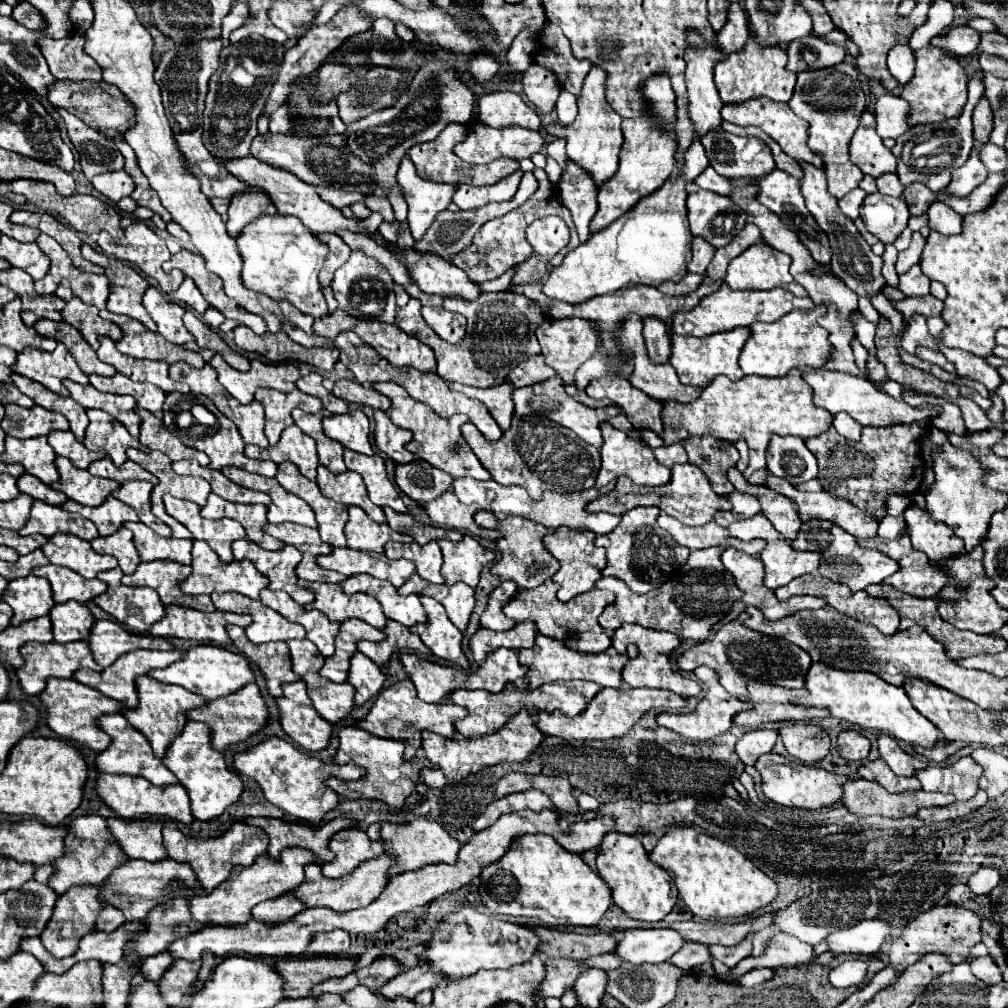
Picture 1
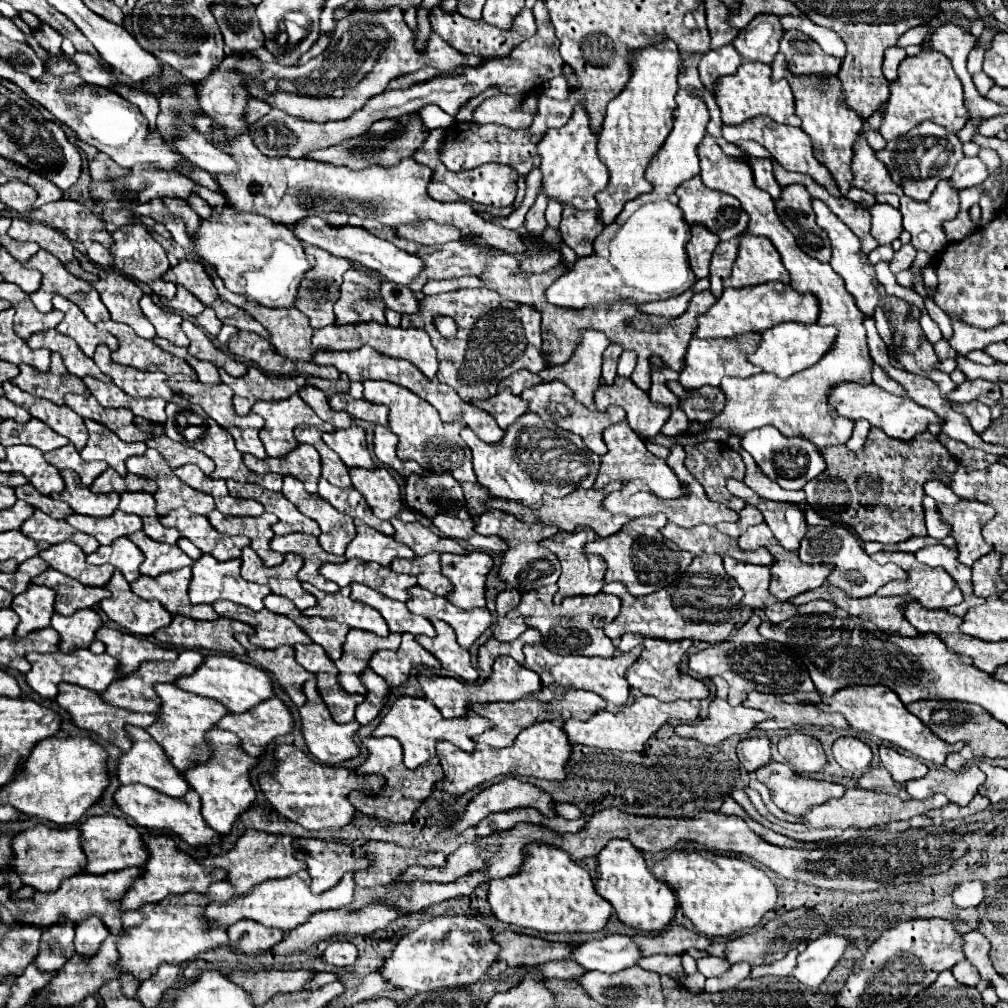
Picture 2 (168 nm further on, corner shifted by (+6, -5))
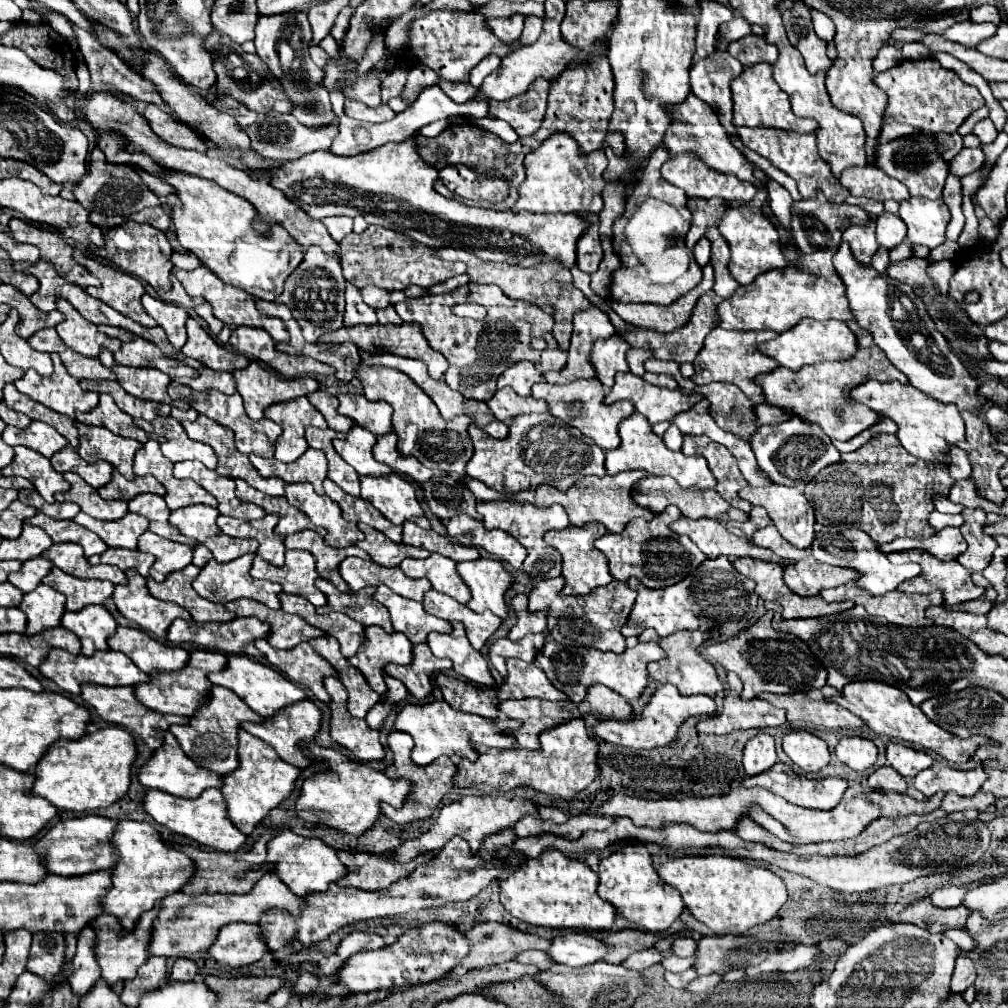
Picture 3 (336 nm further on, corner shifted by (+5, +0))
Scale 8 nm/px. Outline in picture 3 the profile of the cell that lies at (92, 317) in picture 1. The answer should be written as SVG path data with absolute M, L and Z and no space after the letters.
M57 299L57 311L61 311L65 315L65 321L59 323L55 329L57 329L59 337L63 339L63 343L67 347L71 347L73 351L87 355L87 357L97 357L103 345L111 353L119 351L119 347L121 347L119 339L99 333L97 327L93 323L89 323L87 319L83 319L79 315L79 311L75 311L75 307L71 307L71 303L67 303L65 299Z

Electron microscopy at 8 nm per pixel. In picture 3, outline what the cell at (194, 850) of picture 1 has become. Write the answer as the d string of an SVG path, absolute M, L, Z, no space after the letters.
M119 821L111 841L117 851L117 861L111 869L113 885L107 895L103 895L101 909L103 913L111 913L119 919L123 933L131 933L139 921L139 915L153 909L153 905L159 903L165 895L179 891L179 887L191 879L195 869L193 861L185 853L165 847L159 833L149 823Z

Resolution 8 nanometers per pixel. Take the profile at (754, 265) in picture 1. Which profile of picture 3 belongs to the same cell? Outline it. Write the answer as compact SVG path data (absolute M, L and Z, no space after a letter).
M759 191L751 203L745 203L743 207L729 207L725 211L723 219L719 219L717 227L731 249L729 271L739 285L747 285L757 275L767 273L771 269L785 267L777 227L771 223L771 219L767 219L767 215L763 215L763 203L767 203L767 201L769 201L767 191Z

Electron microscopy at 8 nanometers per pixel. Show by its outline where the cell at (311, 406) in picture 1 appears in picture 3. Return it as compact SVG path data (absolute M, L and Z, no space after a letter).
M299 397L287 403L275 403L267 407L265 417L281 425L283 429L281 437L275 443L275 457L283 463L293 463L309 449L305 441L305 429L309 425L319 429L327 427L323 415L319 415L319 411L311 407L307 397Z

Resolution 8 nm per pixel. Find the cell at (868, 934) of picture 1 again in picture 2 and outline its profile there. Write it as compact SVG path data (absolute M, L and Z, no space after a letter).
M826 934L812 940L806 950L798 954L798 964L792 976L808 988L818 988L830 974L832 966L842 960L850 944L854 944L852 938L838 934Z

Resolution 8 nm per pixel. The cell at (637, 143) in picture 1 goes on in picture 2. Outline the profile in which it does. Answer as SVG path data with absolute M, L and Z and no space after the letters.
M664 42L652 48L642 48L640 52L636 50L632 58L632 78L626 88L608 104L602 132L598 134L598 156L610 168L610 182L606 190L596 196L600 206L598 220L604 226L614 222L628 200L652 190L652 184L646 180L646 168L672 130L672 112L676 108L674 96L678 92L676 78L680 72L676 44Z

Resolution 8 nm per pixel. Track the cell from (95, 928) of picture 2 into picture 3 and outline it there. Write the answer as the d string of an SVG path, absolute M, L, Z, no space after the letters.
M85 927L77 935L77 953L73 957L73 973L69 977L69 985L75 991L75 995L83 997L95 983L101 979L101 971L93 953L95 945L95 931L91 927Z

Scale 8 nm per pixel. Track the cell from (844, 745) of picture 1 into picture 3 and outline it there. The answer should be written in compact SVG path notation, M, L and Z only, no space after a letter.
M843 737L835 747L835 755L853 771L865 771L877 761L877 747L863 737Z

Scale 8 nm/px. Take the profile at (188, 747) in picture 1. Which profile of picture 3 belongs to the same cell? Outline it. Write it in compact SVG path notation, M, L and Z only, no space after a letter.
M241 729L239 731L239 769L223 777L225 787L221 789L227 801L227 813L235 823L235 827L239 827L243 833L251 833L269 815L271 809L275 809L281 801L285 801L295 791L295 781L299 779L299 775L301 775L301 769L279 759L279 755L273 751L271 745Z

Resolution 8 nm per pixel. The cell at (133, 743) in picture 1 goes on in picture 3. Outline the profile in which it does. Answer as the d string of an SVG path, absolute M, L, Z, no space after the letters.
M163 731L163 747L157 749L151 757L151 761L147 765L141 767L139 771L139 781L149 787L149 789L157 789L157 791L165 791L169 795L175 795L175 797L185 797L185 799L195 799L201 795L201 791L205 789L221 789L223 787L223 775L221 773L213 773L213 771L207 771L203 767L199 767L197 763L193 763L185 751L179 747L179 741L169 733L169 731Z

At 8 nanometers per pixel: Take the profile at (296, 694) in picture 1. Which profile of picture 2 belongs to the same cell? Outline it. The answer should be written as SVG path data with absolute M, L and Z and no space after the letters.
M310 678L304 686L302 692L306 696L306 704L300 708L300 718L302 718L302 736L304 742L310 750L310 754L322 762L322 764L340 764L344 760L350 760L354 756L358 756L358 746L352 742L352 734L358 730L358 722L350 722L350 724L336 724L330 716L330 712L326 710L318 688L316 688L316 680Z

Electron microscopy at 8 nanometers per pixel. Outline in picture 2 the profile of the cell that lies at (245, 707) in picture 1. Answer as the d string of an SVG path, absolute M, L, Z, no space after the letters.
M270 698L250 712L228 712L216 726L234 732L240 738L240 748L248 756L260 756L274 738L292 730L292 716L282 700Z

